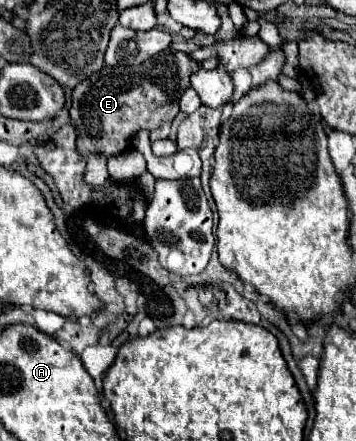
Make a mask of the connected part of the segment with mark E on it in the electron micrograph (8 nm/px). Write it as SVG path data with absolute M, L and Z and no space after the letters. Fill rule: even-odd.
M169 49L153 55L151 59L147 59L145 63L137 65L137 67L103 67L99 77L93 77L93 81L85 79L81 81L75 89L73 89L73 101L71 101L71 109L69 115L71 119L77 123L79 131L77 131L77 149L81 149L81 155L89 155L89 153L103 153L107 157L125 151L127 147L131 147L131 135L139 129L157 129L159 125L163 125L165 121L173 121L179 113L179 99L185 93L185 89L189 87L189 75L199 67L199 63L191 61L185 53L173 53Z

